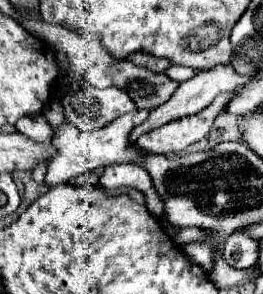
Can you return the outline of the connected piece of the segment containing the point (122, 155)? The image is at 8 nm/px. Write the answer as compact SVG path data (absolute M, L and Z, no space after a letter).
M137 110L135 114L119 116L119 120L113 120L111 124L107 124L107 128L97 128L97 130L91 130L91 132L83 132L83 130L75 128L71 122L65 120L61 126L57 126L57 132L53 136L55 154L49 158L45 184L49 184L49 186L67 184L69 178L81 176L89 170L103 168L103 166L113 164L113 162L135 162L135 164L139 164L141 150L131 148L127 140L129 140L129 132L133 128L133 122L143 122L145 118L147 118L147 112Z

